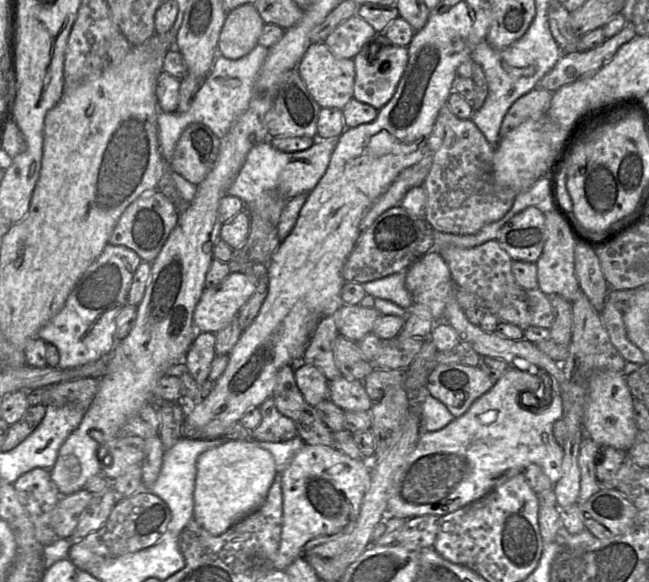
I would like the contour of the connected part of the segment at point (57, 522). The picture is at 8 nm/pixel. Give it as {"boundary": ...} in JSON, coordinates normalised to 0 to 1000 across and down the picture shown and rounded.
{"boundary":[[[125,840],[92,856],[80,878],[80,905],[91,924],[109,923],[142,851],[134,840]]]}

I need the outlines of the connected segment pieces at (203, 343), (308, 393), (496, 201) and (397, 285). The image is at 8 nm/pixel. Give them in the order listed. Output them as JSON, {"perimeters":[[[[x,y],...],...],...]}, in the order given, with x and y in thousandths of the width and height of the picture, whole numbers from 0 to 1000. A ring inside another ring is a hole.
{"perimeters":[[[[305,570],[282,620],[307,663],[320,651],[331,605],[331,574]]],[[[462,622],[453,631],[453,646],[464,677],[479,698],[507,686],[507,655],[488,631]]],[[[690,177],[684,179],[675,194],[659,237],[659,258],[666,261],[667,280],[650,320],[658,333],[655,376],[669,395],[706,404],[733,402],[747,387],[770,378],[787,359],[797,332],[760,311],[763,251],[750,242],[726,204],[701,199]]],[[[626,464],[564,485],[559,490],[564,505],[576,512],[599,515],[613,526],[630,531],[636,524],[635,510],[624,491]]]]}

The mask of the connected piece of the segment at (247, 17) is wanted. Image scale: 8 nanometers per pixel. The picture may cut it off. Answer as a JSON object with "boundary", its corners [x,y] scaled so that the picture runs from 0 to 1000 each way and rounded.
{"boundary":[[[379,5],[350,24],[336,70],[336,93],[357,103],[384,93],[398,76],[407,34],[391,7]]]}

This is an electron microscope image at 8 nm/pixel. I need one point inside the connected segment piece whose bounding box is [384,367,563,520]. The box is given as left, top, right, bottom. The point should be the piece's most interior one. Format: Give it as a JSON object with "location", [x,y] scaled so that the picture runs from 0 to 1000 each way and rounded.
{"location":[778,739]}

